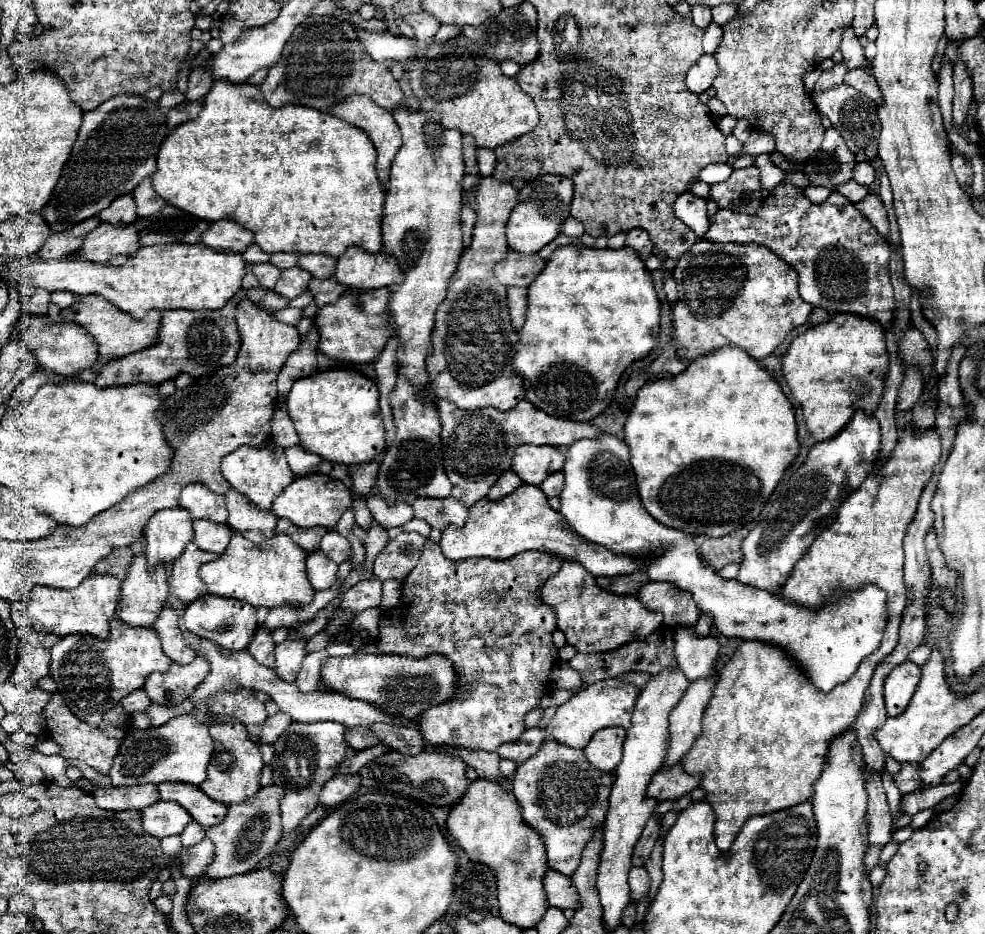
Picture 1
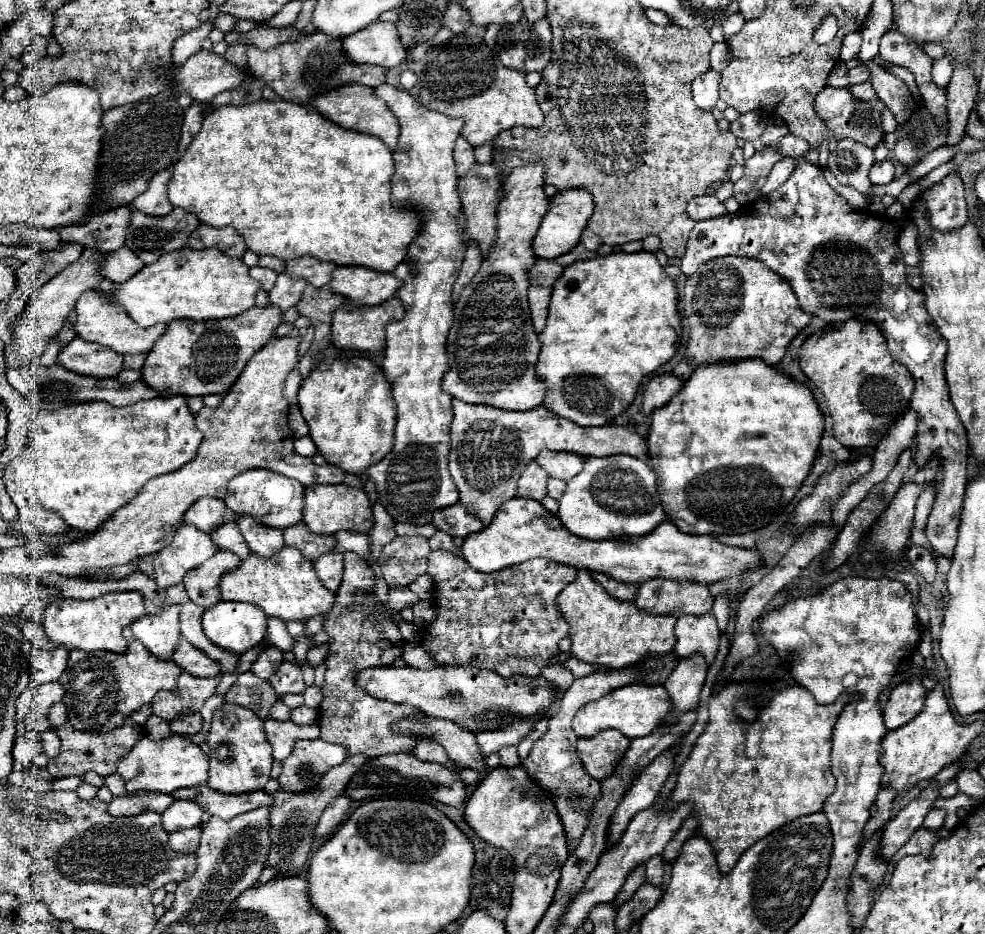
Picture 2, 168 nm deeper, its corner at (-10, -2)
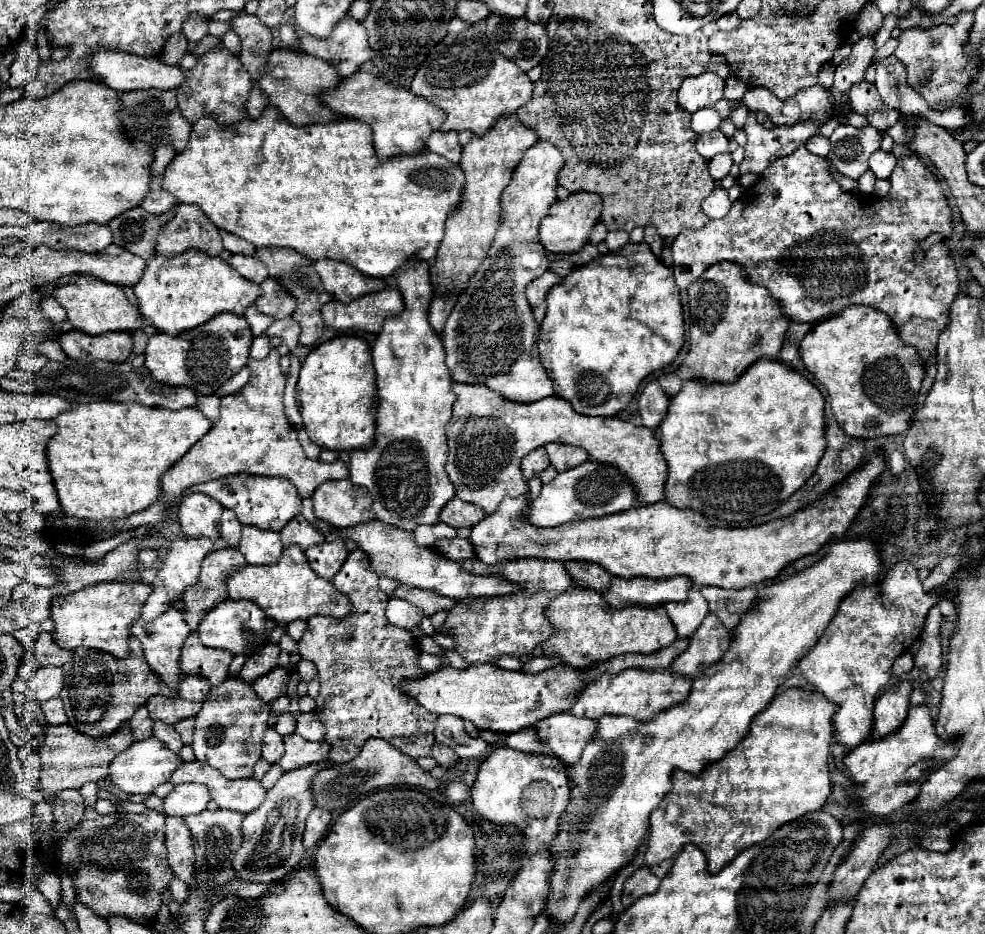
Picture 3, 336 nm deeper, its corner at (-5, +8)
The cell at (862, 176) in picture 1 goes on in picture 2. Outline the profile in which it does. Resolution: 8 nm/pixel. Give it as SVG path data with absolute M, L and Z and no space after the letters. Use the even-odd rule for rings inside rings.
M892 160L876 162L870 168L870 182L872 184L888 184L892 178L894 178L894 164L892 164Z

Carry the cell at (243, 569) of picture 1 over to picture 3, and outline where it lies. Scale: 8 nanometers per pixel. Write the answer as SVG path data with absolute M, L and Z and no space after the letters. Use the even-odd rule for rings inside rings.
M299 546L285 548L279 562L273 564L273 566L251 566L251 564L247 564L243 570L235 572L227 580L227 588L229 588L229 598L233 598L233 600L251 600L251 602L259 604L261 610L279 624L289 624L293 620L309 620L311 616L317 616L317 614L331 616L331 618L345 618L351 612L349 598L345 598L345 594L341 594L329 580L319 578L311 570L311 566L309 566L309 562L307 562L307 558L305 558L305 554Z

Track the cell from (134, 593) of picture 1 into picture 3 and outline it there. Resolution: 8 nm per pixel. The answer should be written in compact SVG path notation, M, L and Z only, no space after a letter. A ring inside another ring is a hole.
M169 608L165 614L161 614L157 620L153 620L151 624L143 622L141 618L133 622L131 628L133 636L139 638L139 642L143 644L145 650L145 660L149 664L149 668L159 676L159 680L163 684L167 684L169 688L177 690L179 686L179 676L181 676L181 668L179 668L179 656L181 656L181 646L185 642L185 638L191 634L187 622L183 620L183 614L177 608Z

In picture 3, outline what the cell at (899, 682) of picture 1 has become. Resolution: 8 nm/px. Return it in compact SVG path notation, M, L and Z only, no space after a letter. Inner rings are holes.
M899 682L887 688L875 700L871 738L883 738L885 734L893 734L893 730L901 728L901 722L905 722L909 712L909 696L911 696L911 684Z

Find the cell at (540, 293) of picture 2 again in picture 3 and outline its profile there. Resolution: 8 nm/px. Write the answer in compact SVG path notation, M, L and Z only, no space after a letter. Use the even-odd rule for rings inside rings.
M545 272L543 276L539 276L537 280L533 280L529 286L527 286L527 300L533 308L533 314L535 314L535 320L541 324L543 322L543 316L545 316L545 296L547 292L559 284L563 278L557 276L555 272Z

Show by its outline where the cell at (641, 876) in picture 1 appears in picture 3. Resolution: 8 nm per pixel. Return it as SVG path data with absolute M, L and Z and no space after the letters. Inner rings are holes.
M789 688L777 694L771 704L753 718L749 734L741 744L731 750L723 760L707 766L699 778L687 772L673 774L673 790L661 800L651 814L651 836L645 852L647 864L663 862L663 846L679 846L679 842L691 842L699 846L707 856L707 870L711 874L721 872L741 850L761 844L777 828L801 818L803 814L821 810L831 794L829 780L829 746L833 738L833 714L837 706L819 692L805 692L801 688Z

